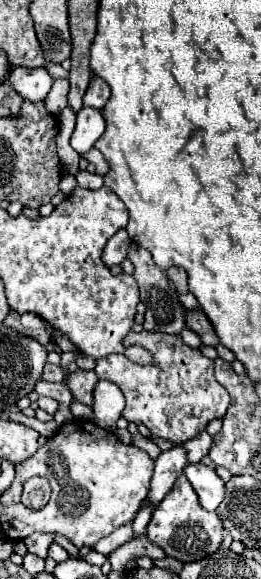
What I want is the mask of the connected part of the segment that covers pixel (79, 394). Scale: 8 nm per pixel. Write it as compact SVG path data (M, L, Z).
M78 370L78 372L72 372L70 378L68 378L68 388L74 396L74 400L86 404L86 406L92 406L92 400L94 400L94 384L98 384L98 376L96 372L86 372L86 370Z

